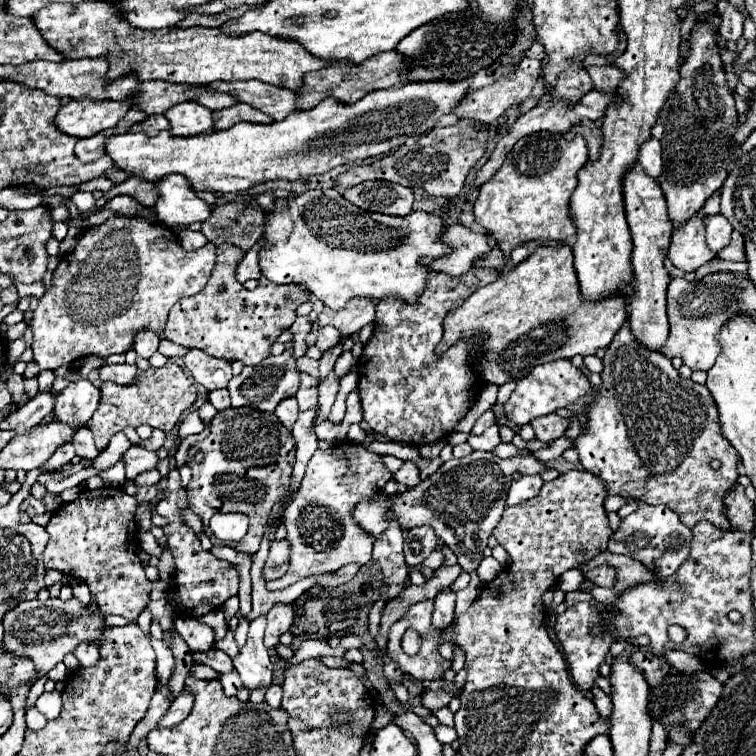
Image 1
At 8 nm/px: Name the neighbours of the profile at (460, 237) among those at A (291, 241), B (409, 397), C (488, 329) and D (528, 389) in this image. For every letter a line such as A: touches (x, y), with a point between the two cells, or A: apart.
A: touches (434, 256)
B: touches (450, 274)
C: apart
D: apart

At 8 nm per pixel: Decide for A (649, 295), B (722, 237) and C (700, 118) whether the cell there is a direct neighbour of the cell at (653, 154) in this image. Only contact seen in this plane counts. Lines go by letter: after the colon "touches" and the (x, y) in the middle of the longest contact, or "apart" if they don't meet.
A: touches (646, 172)
B: apart
C: touches (662, 160)

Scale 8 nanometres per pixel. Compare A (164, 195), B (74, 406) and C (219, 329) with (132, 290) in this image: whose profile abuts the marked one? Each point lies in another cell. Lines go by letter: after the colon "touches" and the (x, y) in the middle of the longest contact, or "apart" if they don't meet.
A: touches (163, 224)
B: touches (63, 365)
C: touches (192, 294)

